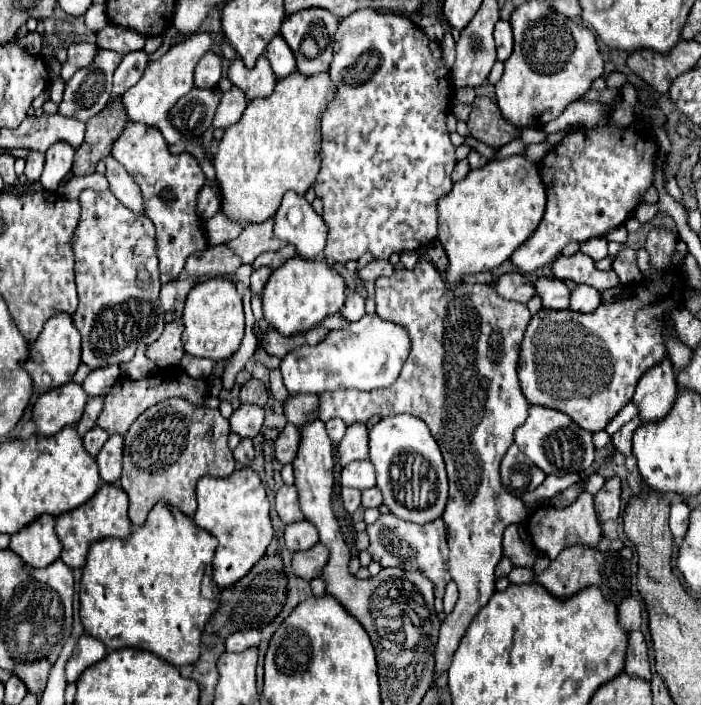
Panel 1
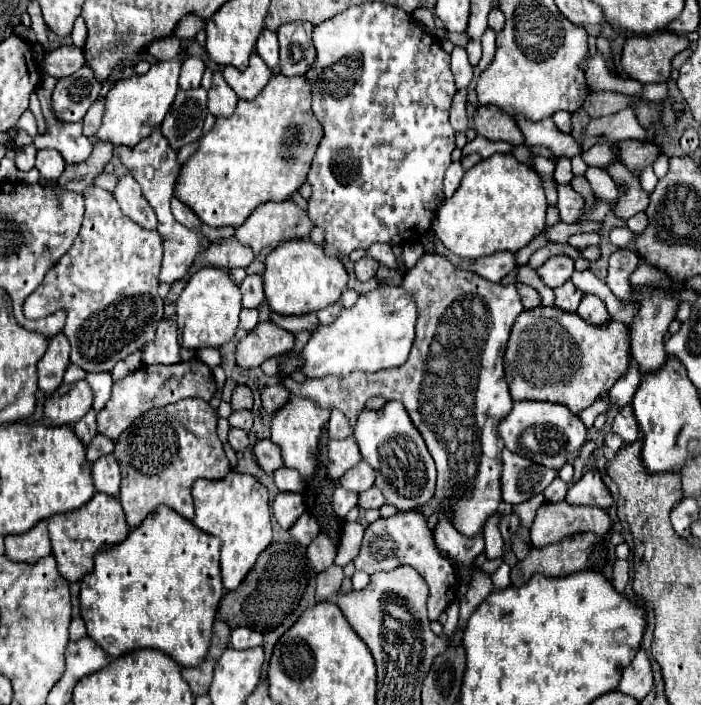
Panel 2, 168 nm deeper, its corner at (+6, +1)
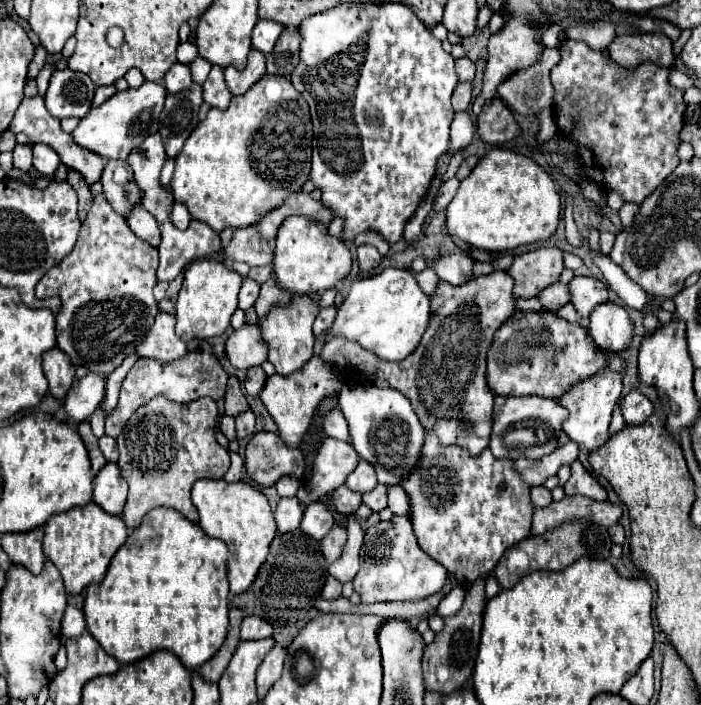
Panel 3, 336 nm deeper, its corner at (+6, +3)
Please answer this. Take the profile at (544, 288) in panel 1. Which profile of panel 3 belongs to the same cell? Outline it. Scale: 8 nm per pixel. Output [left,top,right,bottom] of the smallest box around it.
[568,276,608,316]

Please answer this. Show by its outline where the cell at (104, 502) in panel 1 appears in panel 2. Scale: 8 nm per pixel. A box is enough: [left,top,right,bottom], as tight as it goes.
[46,494,128,582]

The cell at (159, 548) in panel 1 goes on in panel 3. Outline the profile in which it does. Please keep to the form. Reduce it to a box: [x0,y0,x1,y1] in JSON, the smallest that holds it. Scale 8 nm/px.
[84,508,228,670]

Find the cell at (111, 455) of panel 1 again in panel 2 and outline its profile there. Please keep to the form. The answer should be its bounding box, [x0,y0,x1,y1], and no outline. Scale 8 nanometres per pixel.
[92,454,120,496]

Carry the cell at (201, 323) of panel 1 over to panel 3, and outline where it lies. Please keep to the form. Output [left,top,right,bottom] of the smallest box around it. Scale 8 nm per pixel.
[176,260,242,342]

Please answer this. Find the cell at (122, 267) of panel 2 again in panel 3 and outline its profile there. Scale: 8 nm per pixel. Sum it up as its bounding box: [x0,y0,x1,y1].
[36,194,158,376]

